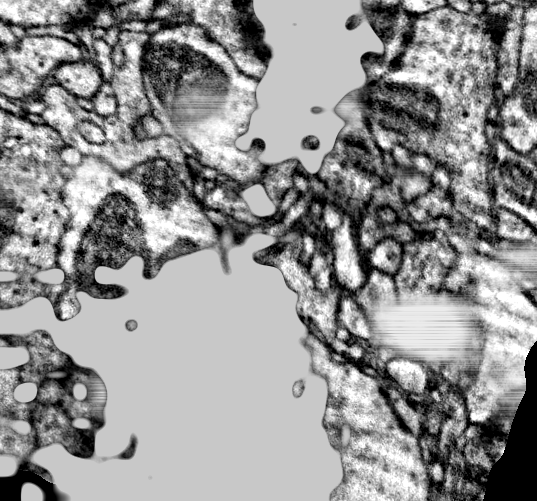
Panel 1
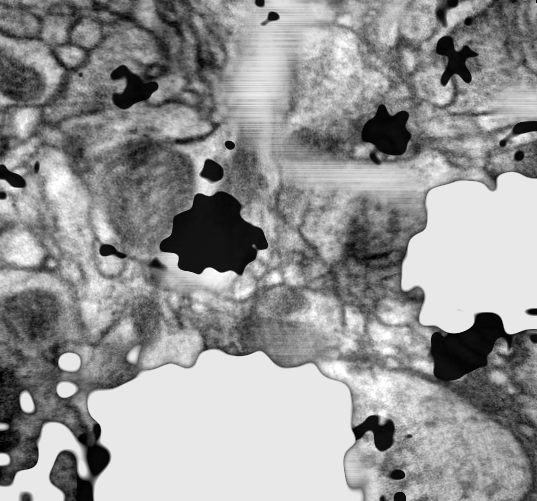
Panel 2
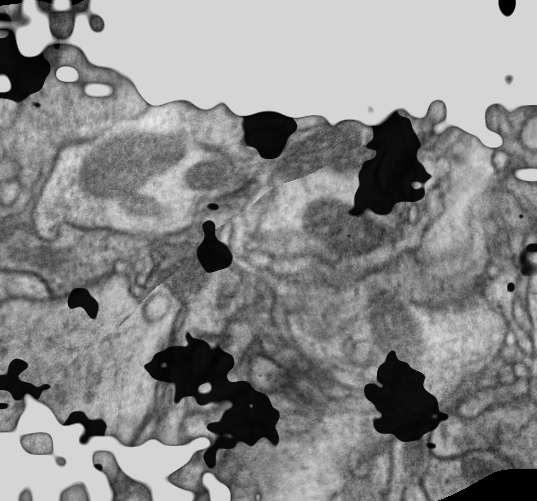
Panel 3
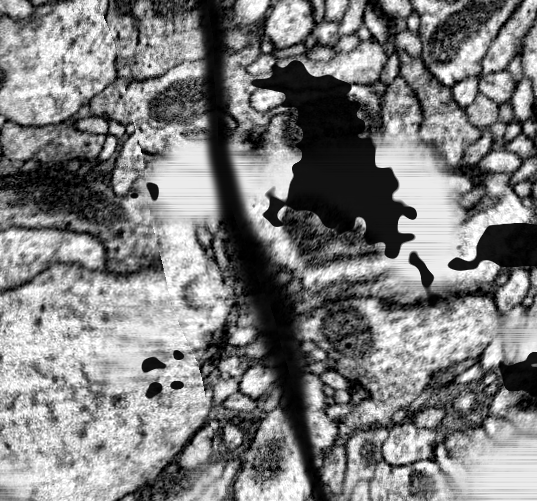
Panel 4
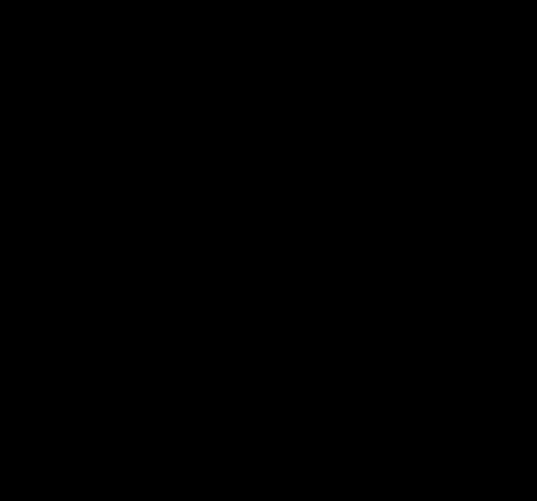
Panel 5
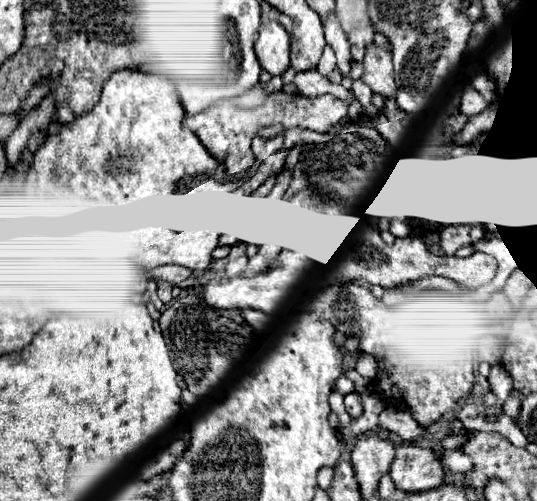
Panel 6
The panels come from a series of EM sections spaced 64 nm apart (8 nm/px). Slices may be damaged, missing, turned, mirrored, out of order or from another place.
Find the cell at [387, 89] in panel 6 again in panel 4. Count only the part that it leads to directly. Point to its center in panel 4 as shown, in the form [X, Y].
[406, 40]

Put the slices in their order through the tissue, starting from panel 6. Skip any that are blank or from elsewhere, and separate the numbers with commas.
6, 2, 4, 3, 1

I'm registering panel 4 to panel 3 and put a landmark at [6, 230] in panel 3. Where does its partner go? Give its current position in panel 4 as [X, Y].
[85, 182]

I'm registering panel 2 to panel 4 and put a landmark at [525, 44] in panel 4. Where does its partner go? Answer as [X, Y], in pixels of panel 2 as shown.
[13, 3]

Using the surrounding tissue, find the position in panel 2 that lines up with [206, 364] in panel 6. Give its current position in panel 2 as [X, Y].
[307, 325]

